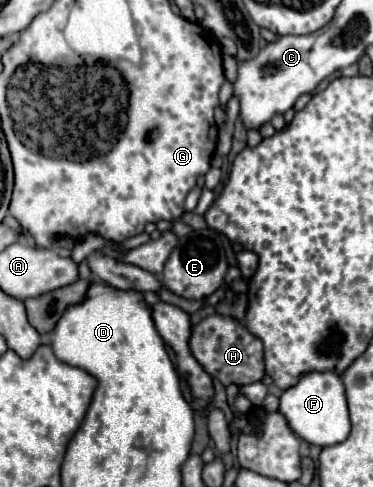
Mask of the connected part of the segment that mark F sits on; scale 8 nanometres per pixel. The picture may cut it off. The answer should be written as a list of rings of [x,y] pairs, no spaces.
[[[309,372],[301,376],[299,384],[285,390],[281,394],[279,412],[287,418],[291,430],[315,446],[333,446],[347,438],[349,426],[349,412],[347,412],[347,398],[343,392],[341,376],[335,372]]]

